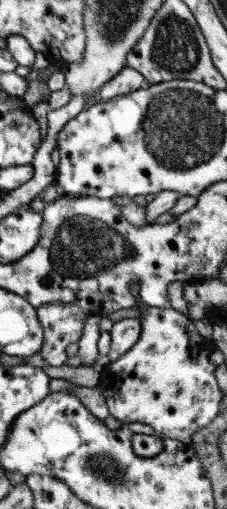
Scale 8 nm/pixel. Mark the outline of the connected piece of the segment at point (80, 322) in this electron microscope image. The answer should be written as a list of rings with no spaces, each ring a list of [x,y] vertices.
[[[54,303],[51,306],[39,306],[35,310],[43,338],[38,356],[47,367],[65,365],[69,359],[65,347],[79,340],[86,316],[73,304]]]

